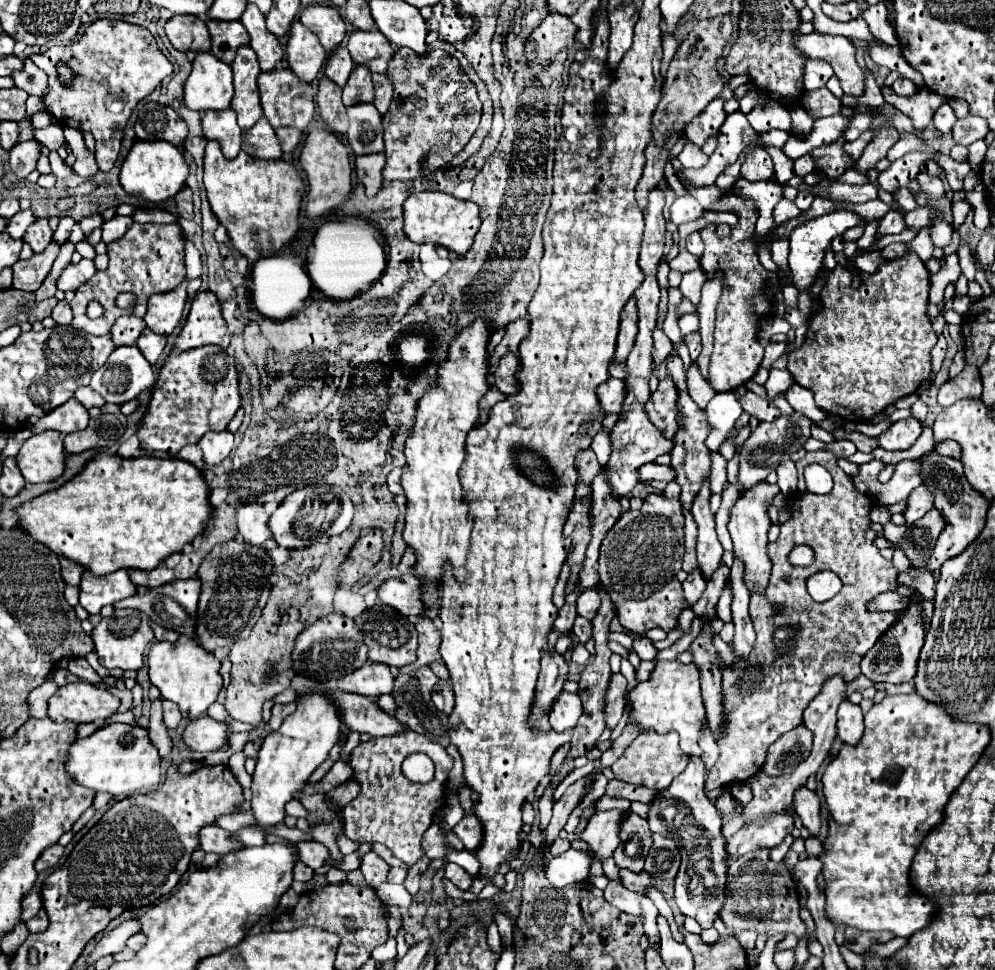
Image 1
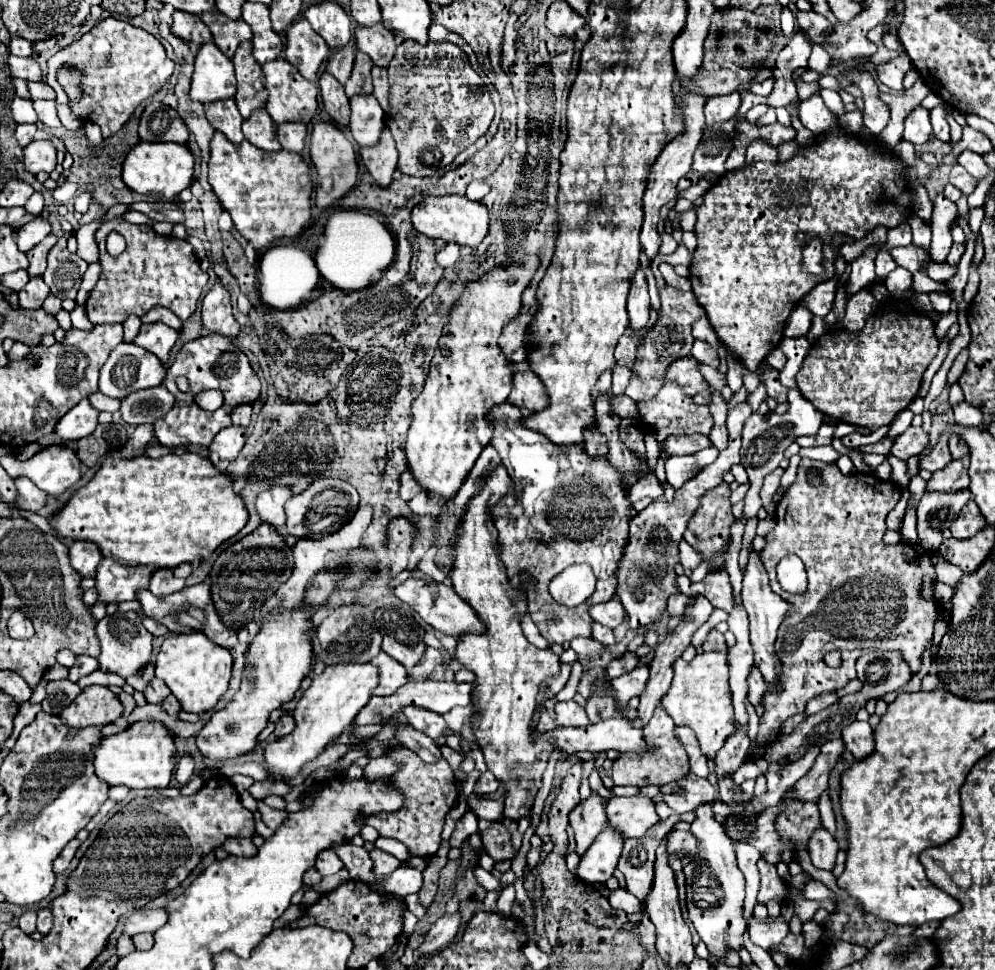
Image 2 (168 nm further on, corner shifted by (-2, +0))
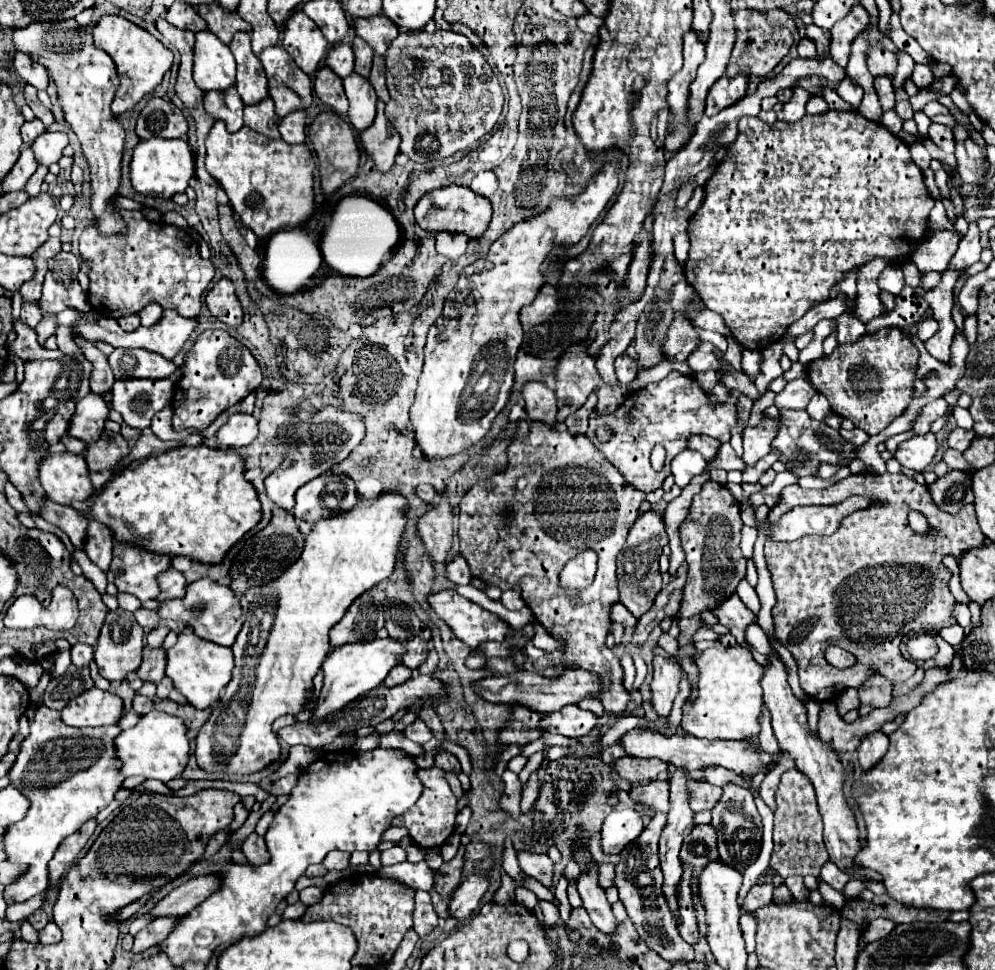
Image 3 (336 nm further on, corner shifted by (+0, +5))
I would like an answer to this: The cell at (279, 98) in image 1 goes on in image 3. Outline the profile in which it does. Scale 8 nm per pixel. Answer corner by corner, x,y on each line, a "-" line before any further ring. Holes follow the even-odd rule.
283,46
265,48
259,54
259,60
269,80
269,96
273,98
275,110
281,118
311,106
311,80
293,58
289,58
289,52

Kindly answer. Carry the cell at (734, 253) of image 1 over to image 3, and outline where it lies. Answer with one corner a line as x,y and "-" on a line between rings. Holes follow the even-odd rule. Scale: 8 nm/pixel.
829,110
819,116
807,114
805,118
801,118
799,122
793,122
793,124
783,124
783,122
767,124
767,122
759,120
757,116
755,118
745,116
739,122
737,142
733,142
733,146
727,148
727,154
715,168
715,174
705,184
705,200
703,200
701,208
689,220
691,248
689,248
689,260
685,264
685,278
697,290
697,294
701,296
705,306
723,316
727,328
733,332
733,336
737,338
737,342
743,348
761,350
767,344
777,342
785,334
785,330
795,320
799,320
815,302
829,300
829,290
839,280
843,280
843,276
847,272
861,268
863,264
871,262
873,258
883,258
895,266
903,266
903,264
911,262
913,250
927,238
925,222
927,222
927,216
933,206
935,206
935,200
931,198
927,186
923,184
923,172
911,160
909,146
901,138
893,136
879,122
871,122
853,110
847,110
847,112

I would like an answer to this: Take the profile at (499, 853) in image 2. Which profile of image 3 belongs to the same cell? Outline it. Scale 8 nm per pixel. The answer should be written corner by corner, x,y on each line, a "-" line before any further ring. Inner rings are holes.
519,852
517,860
521,864
521,870
541,882
545,888
549,888
553,884
553,862
547,854
531,854
531,852

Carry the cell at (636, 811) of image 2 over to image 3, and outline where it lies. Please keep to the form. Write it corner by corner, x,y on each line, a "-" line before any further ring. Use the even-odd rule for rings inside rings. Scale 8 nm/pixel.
653,780
649,784
635,786
631,792
631,798
655,806
657,812
667,812
669,810
669,782

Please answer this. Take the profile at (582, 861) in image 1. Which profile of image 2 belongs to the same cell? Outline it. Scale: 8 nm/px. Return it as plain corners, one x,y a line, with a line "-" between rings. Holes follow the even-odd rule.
613,829
601,831
595,843
591,843
591,847
587,849
587,855
581,855
577,865
577,877
587,883
605,883
617,867
621,847
623,835

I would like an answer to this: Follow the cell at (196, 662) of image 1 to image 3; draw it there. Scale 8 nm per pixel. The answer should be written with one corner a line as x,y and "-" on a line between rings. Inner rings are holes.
185,626
185,630
179,634
179,640
173,648
167,650
167,676
173,680
175,688
199,710
205,710
219,702
221,690
229,684
231,672
233,672
233,652
231,648
217,646
215,642
201,640
191,626

